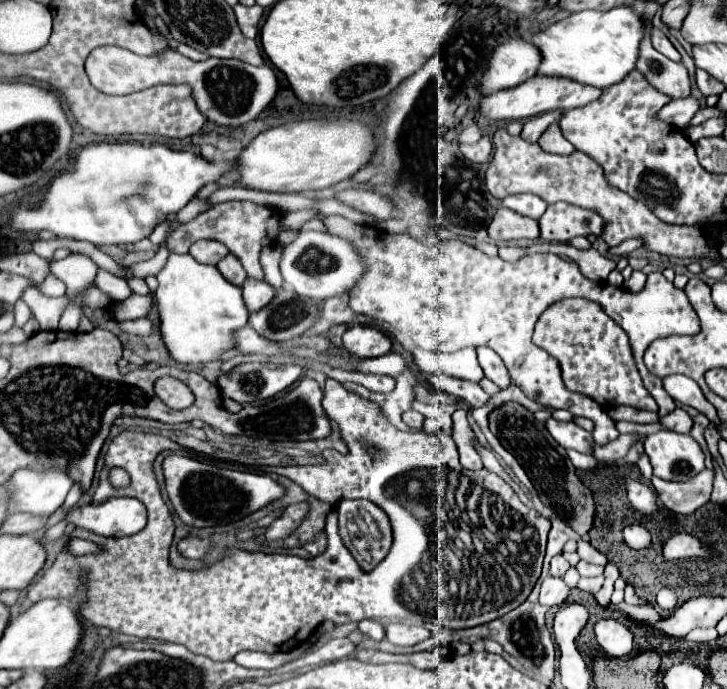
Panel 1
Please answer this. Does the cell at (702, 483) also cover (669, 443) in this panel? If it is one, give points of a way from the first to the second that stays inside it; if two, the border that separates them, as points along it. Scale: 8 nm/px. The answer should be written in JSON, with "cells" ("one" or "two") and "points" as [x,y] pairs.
{"cells":"two","points":[[653,476],[665,479],[666,481],[686,482],[692,480],[705,468]]}

